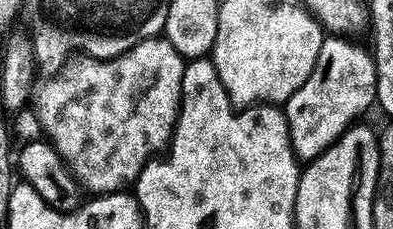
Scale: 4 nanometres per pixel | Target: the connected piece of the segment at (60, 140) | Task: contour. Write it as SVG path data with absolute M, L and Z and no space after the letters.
M159 36L137 42L132 49L114 58L71 57L54 72L59 74L37 83L32 94L32 110L37 115L41 133L69 166L83 191L91 190L91 195L101 196L133 187L146 165L169 147L174 126L178 123L178 111L182 108L185 67L182 54L176 52L164 36Z

